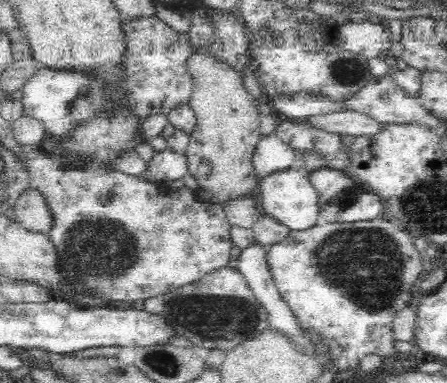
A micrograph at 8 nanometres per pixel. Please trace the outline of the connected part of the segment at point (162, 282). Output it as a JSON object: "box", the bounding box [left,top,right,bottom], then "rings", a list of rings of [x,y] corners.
{"box":[30,148,233,306],"rings":[[[34,148],[30,155],[30,188],[38,189],[46,197],[54,213],[56,222],[47,236],[61,254],[63,274],[97,290],[95,306],[129,305],[135,300],[163,296],[228,267],[233,247],[231,224],[220,203],[199,200],[197,192],[186,186],[162,192],[162,188],[142,176],[122,171],[101,172],[97,164],[92,168],[65,170],[59,158],[49,156],[38,148]]]}

